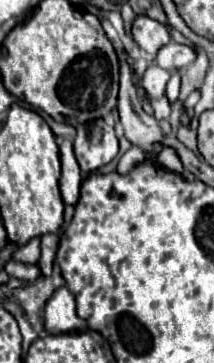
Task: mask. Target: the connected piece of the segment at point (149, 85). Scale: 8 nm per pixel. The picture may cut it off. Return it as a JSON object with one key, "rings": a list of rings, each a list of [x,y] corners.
{"rings":[[[153,64],[153,66],[149,66],[147,72],[143,74],[143,82],[141,82],[141,84],[143,84],[147,96],[153,100],[153,98],[165,96],[165,86],[167,86],[169,78],[171,78],[171,74],[169,74],[167,70],[163,70],[163,68],[159,68],[157,64]]]}

